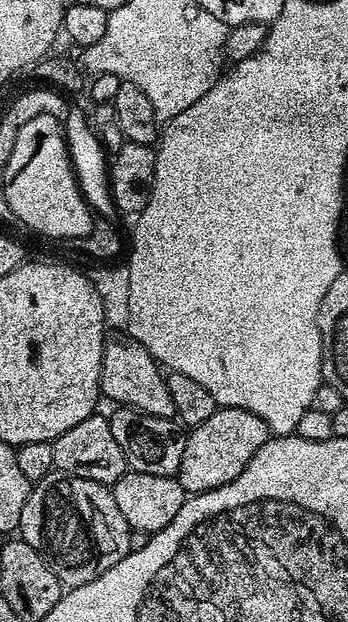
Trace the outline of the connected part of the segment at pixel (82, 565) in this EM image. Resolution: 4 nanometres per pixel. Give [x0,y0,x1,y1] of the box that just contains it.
[18,472,131,588]

